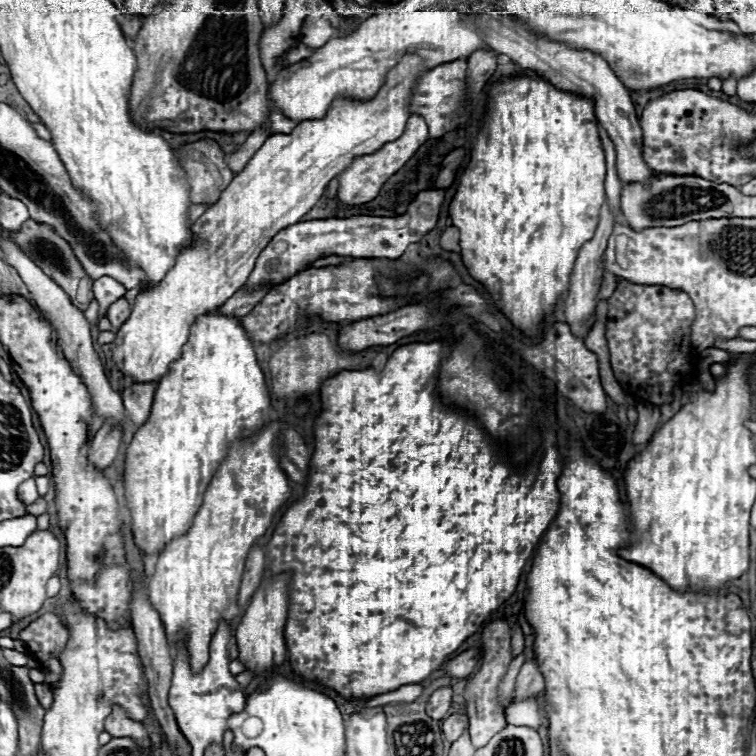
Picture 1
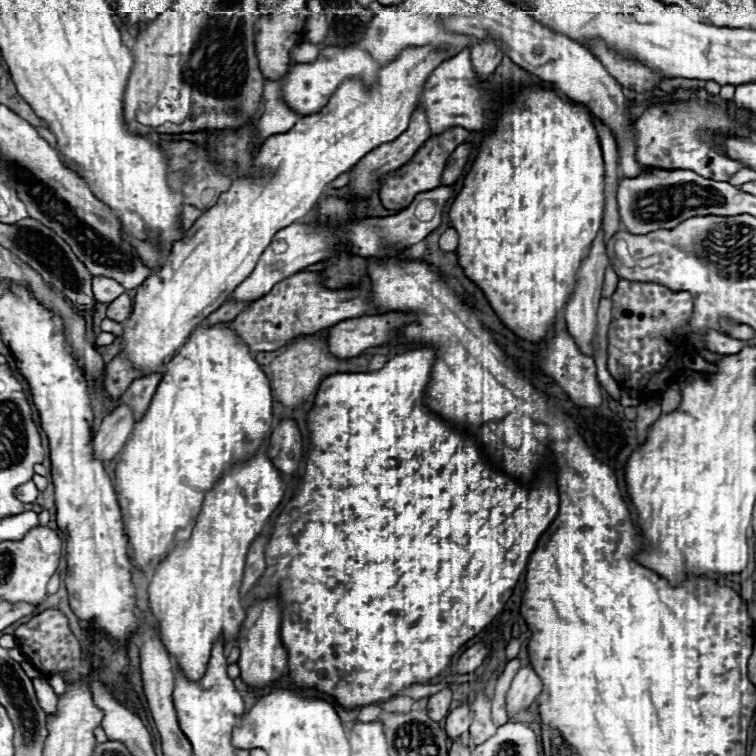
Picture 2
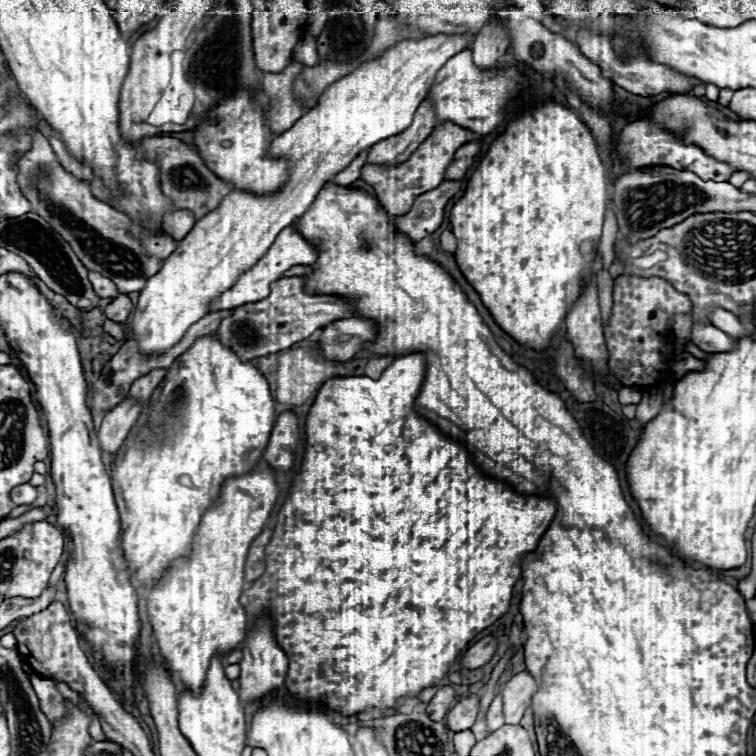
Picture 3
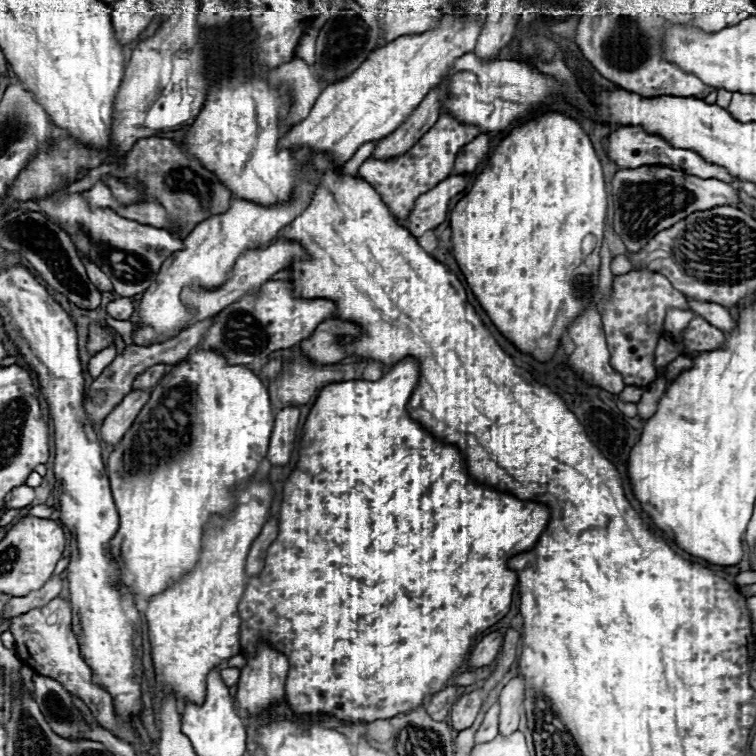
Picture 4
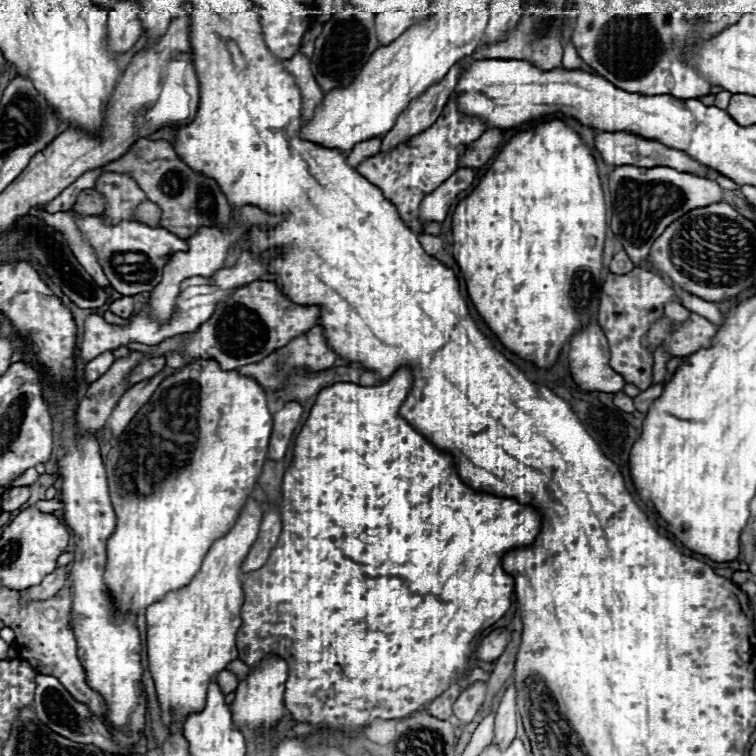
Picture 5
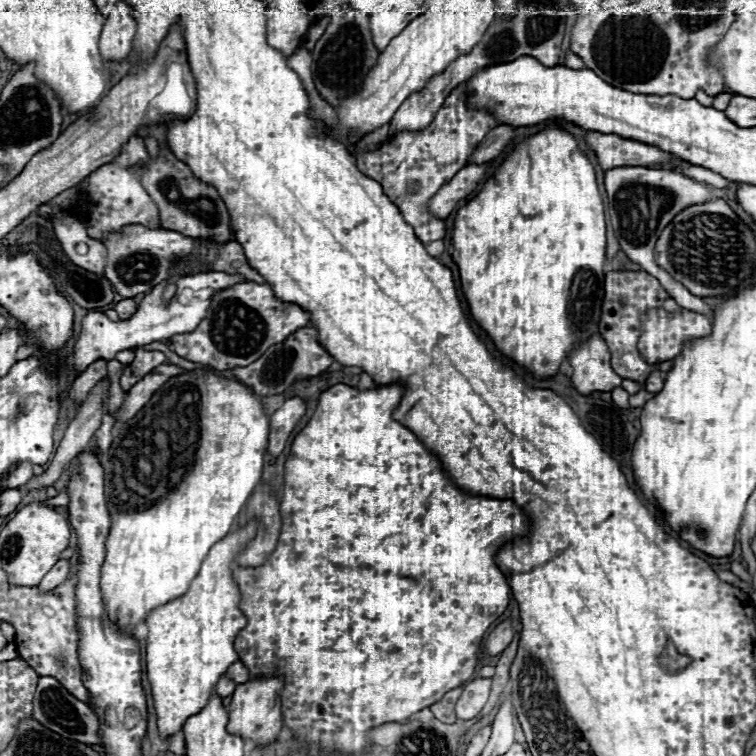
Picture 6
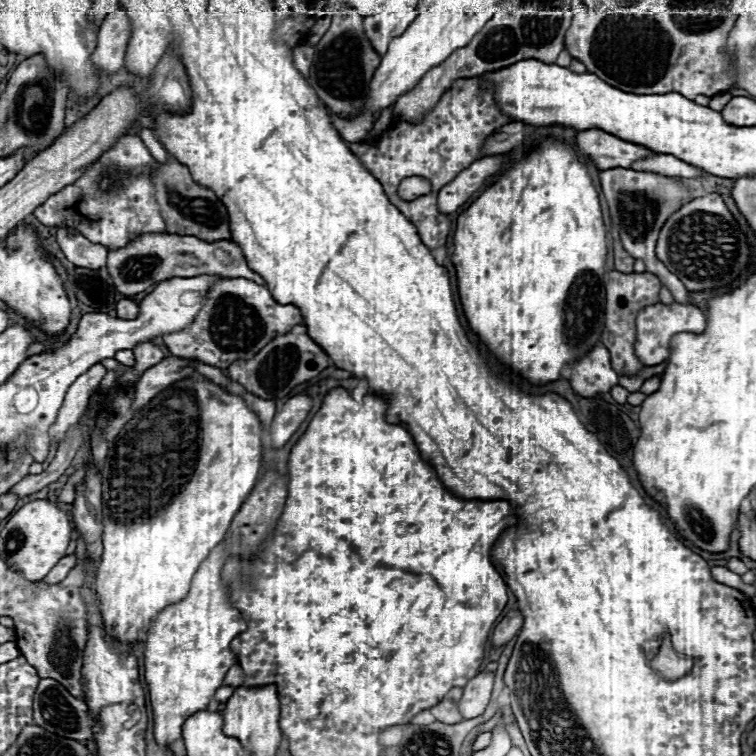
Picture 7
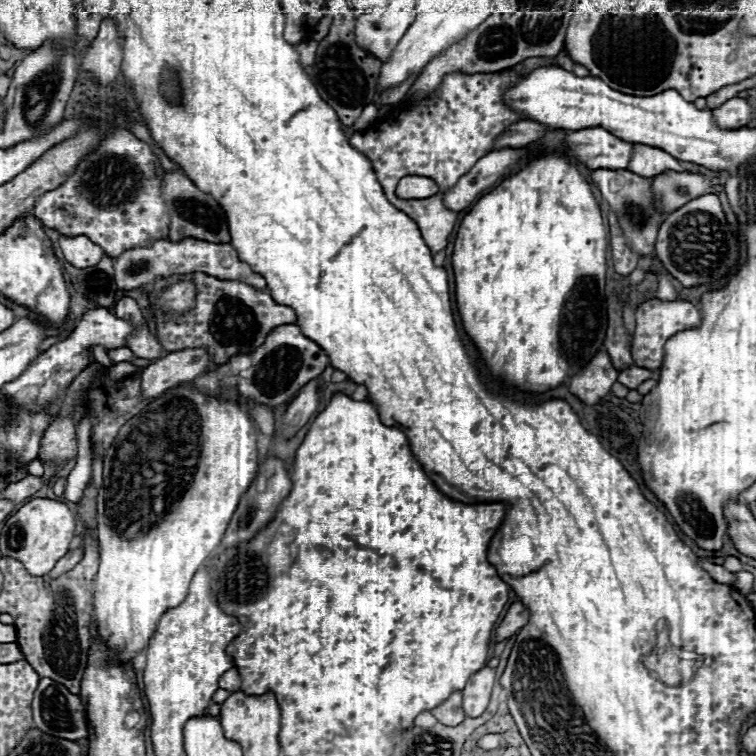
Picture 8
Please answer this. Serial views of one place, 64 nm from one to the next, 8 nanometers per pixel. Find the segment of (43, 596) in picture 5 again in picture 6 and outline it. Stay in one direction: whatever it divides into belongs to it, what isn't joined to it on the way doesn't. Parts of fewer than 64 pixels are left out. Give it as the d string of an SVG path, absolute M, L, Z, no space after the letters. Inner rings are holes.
M58 560L58 564L42 578L42 582L38 584L38 590L40 592L54 590L56 586L60 586L68 578L68 572L70 572L70 562L68 560Z

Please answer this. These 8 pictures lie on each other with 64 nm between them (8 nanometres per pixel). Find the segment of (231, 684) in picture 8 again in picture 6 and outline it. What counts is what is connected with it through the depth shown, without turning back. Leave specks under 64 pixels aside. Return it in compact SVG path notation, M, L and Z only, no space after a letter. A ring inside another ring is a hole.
M238 660L226 670L226 676L230 676L230 680L234 680L236 684L244 684L248 680L248 668Z

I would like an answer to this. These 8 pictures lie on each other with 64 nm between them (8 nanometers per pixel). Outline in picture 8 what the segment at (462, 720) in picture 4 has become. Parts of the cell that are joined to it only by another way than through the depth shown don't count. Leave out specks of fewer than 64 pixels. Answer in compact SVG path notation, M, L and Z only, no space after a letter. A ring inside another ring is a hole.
M482 668L480 672L476 672L466 688L462 690L464 700L462 700L462 710L468 718L476 718L480 716L488 702L490 702L490 694L492 694L492 684L494 684L494 668Z

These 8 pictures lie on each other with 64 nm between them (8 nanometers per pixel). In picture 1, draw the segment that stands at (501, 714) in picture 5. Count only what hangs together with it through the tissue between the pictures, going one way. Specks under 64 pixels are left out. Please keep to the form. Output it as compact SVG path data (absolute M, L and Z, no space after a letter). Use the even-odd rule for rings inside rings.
M536 658L524 662L520 668L520 674L516 678L516 690L514 690L514 700L524 700L526 696L540 696L544 690L544 676L538 668Z

